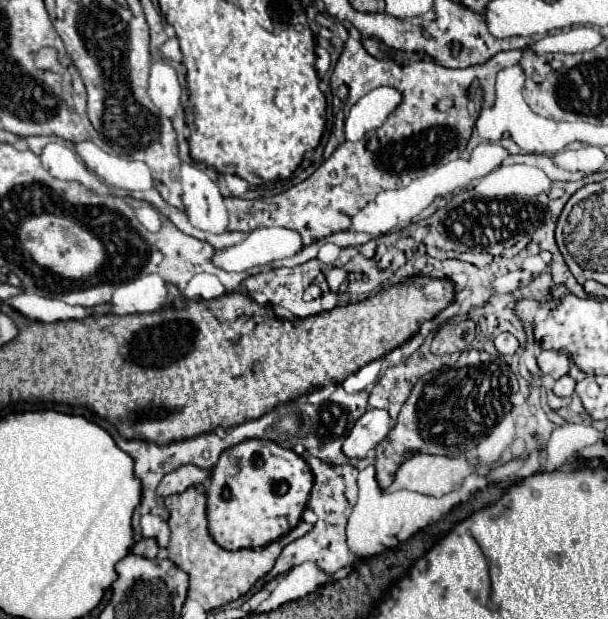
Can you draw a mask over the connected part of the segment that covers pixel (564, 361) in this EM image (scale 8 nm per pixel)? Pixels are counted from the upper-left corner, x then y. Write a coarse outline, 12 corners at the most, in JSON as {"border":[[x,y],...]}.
{"border":[[550,349],[538,355],[542,373],[554,379],[568,373],[566,353]]}

